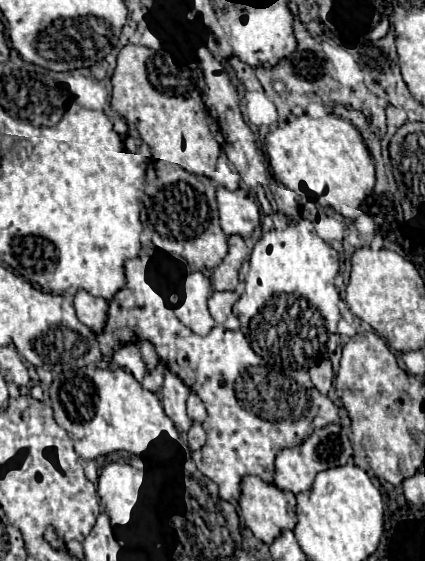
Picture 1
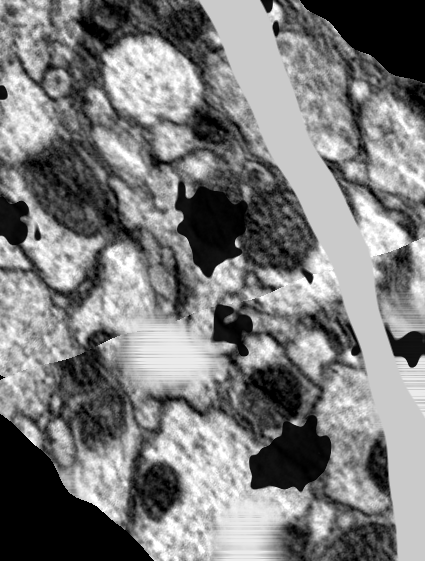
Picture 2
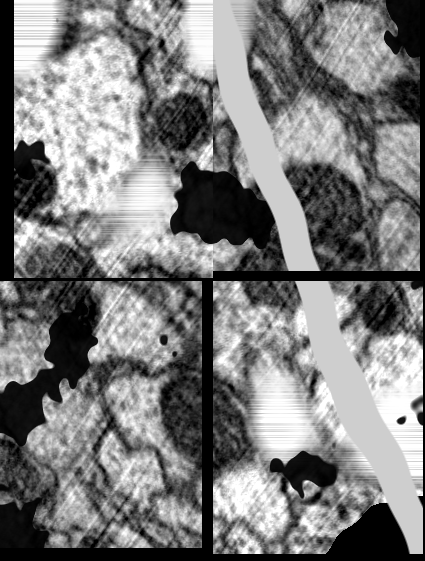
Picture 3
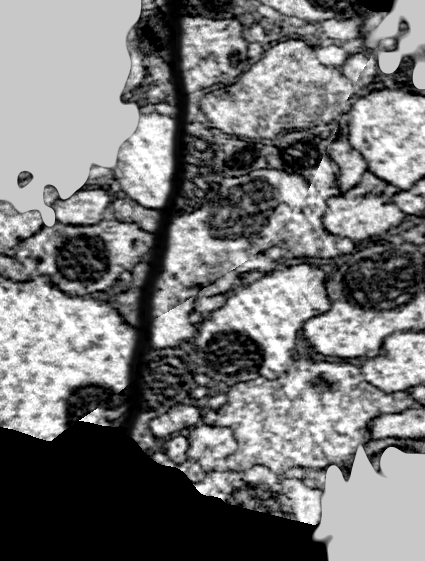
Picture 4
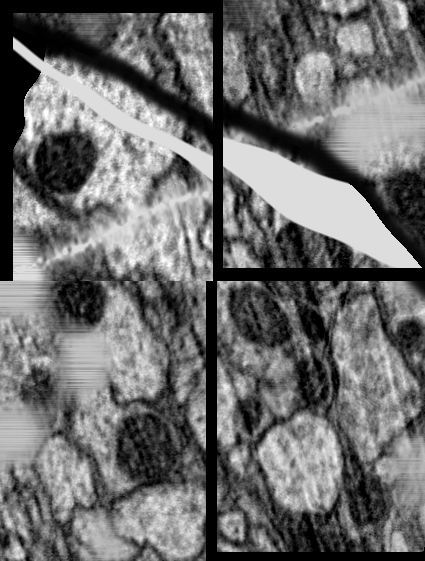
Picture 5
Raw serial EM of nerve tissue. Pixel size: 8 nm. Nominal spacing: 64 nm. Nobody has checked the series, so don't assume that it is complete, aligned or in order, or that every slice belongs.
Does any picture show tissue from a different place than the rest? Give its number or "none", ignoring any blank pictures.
none

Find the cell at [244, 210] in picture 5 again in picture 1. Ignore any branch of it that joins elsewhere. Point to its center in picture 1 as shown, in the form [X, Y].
[221, 304]

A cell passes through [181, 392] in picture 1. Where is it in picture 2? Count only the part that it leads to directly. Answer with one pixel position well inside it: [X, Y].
[160, 283]

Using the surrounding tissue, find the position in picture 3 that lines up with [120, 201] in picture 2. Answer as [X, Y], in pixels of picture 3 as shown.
[227, 380]

